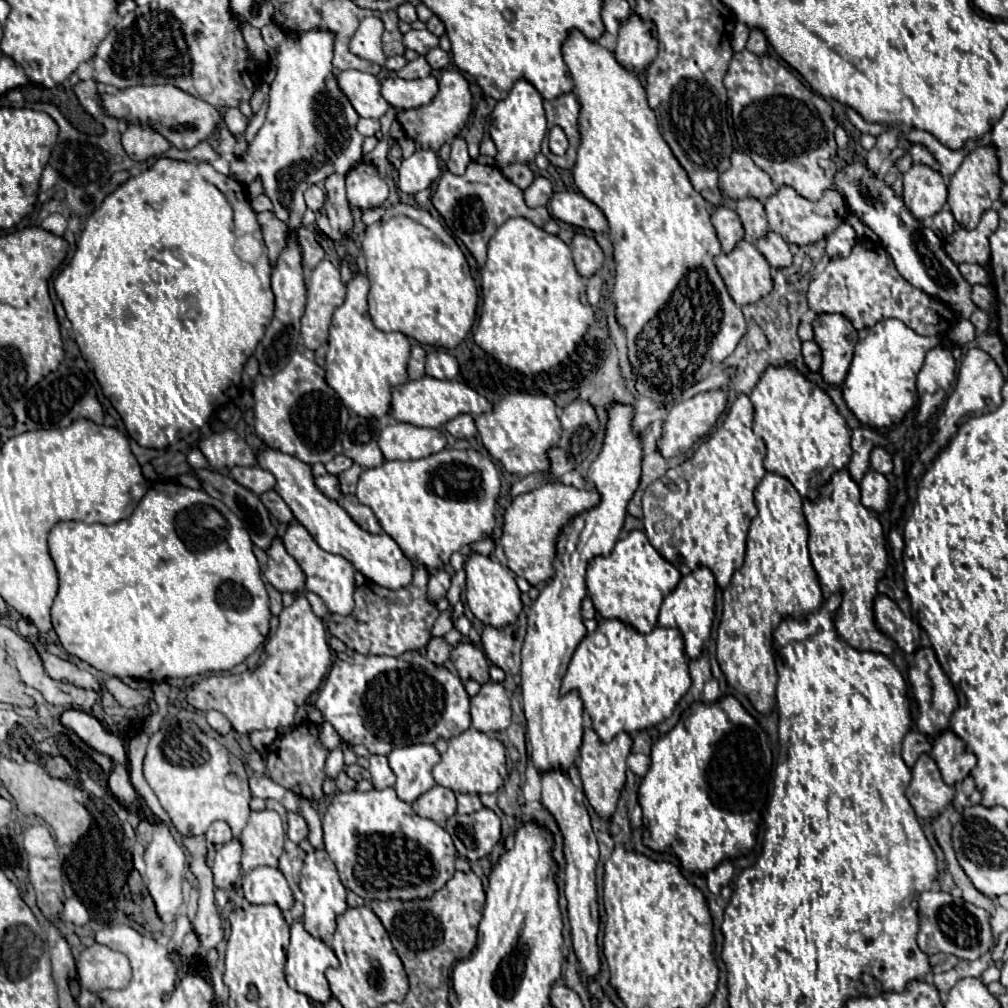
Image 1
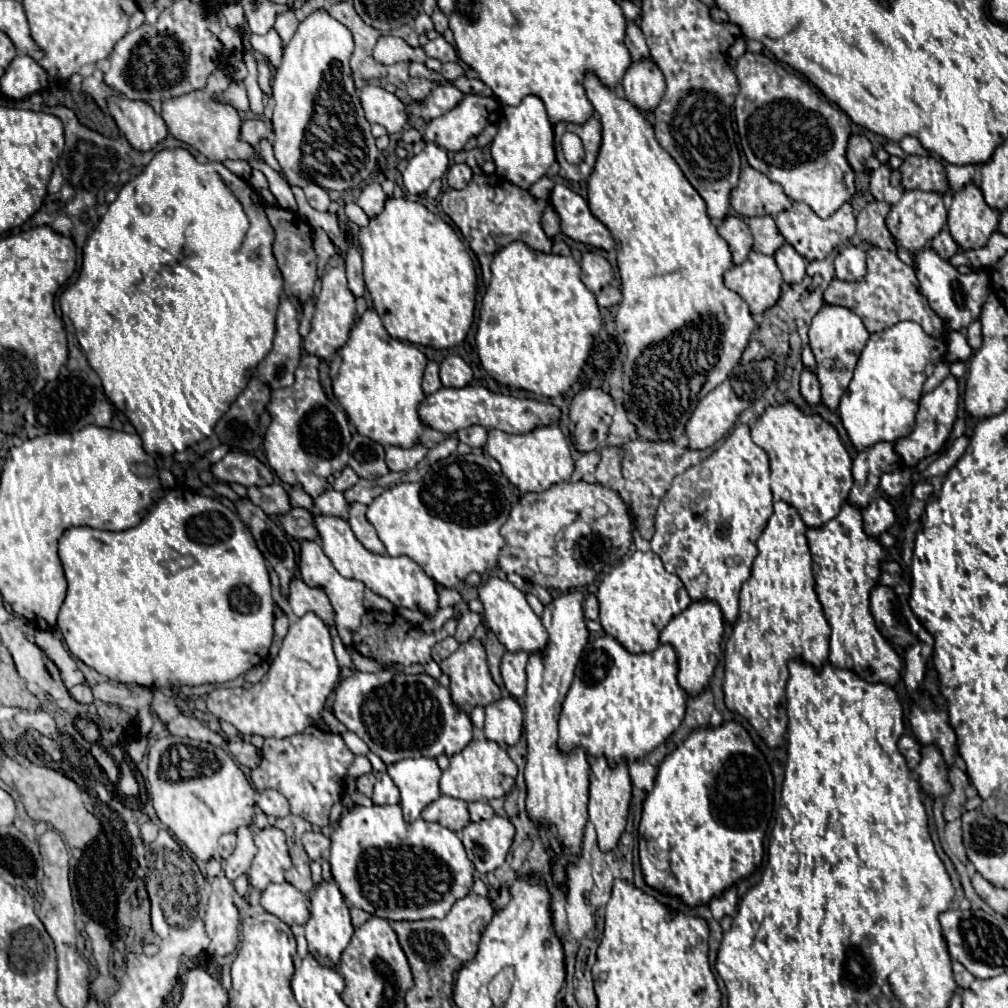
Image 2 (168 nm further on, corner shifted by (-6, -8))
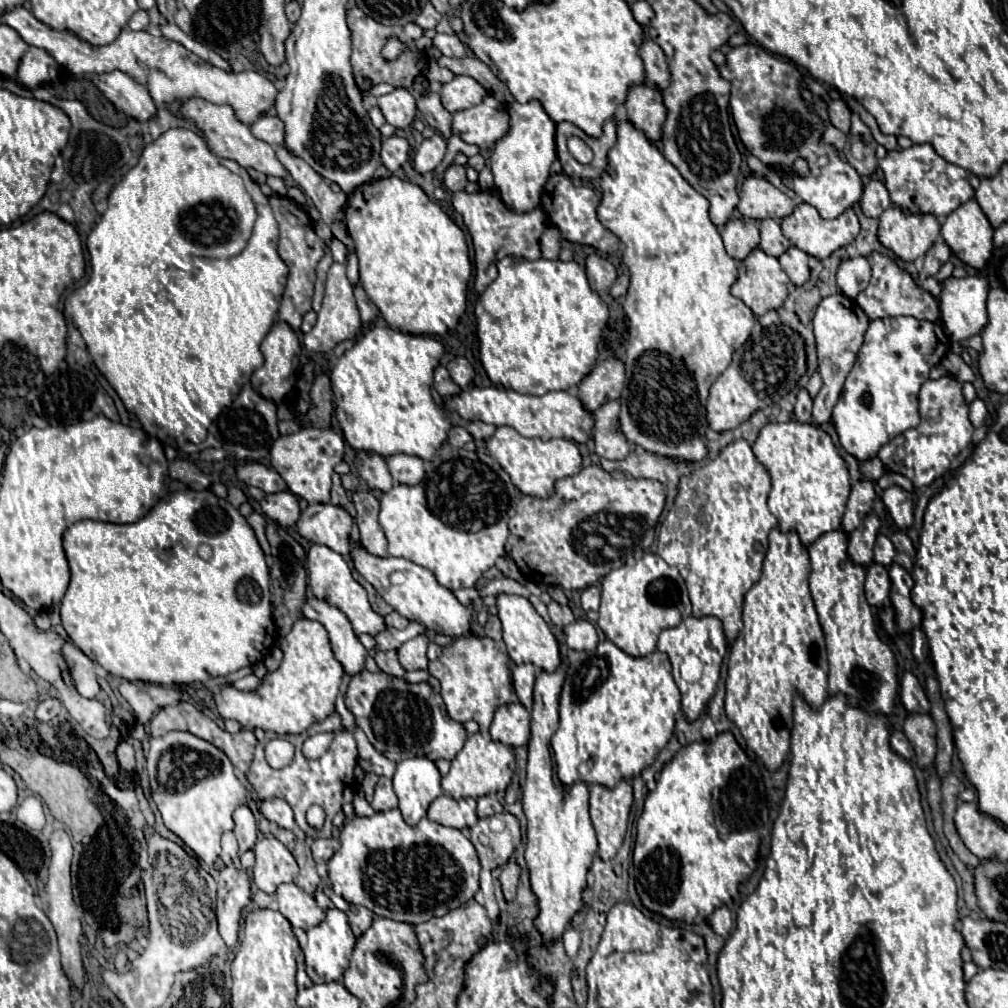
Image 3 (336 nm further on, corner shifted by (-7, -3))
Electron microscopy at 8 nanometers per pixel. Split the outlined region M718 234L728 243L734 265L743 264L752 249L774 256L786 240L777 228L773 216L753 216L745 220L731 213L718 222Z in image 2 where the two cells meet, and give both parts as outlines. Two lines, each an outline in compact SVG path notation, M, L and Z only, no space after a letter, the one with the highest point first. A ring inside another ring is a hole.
M731 213L718 222L718 234L728 243L734 265L743 264L753 249L748 220Z
M753 216L748 219L749 230L753 237L753 249L768 256L774 256L778 248L782 247L786 240L777 228L773 216Z

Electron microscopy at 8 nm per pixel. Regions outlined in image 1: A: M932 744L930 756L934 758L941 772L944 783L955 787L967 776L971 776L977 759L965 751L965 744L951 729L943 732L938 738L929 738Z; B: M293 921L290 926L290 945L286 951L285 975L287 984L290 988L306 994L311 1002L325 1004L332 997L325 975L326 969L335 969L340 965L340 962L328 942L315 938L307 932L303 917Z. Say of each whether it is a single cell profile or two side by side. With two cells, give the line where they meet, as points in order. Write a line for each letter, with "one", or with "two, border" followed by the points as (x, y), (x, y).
A: one
B: one

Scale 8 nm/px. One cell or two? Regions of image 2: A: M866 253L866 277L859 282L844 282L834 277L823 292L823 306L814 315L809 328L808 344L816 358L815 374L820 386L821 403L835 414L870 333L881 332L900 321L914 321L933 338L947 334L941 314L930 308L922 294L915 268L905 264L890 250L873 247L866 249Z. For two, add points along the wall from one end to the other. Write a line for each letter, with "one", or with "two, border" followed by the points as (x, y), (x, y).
A: two, border (823, 303), (848, 307), (860, 318), (869, 333)

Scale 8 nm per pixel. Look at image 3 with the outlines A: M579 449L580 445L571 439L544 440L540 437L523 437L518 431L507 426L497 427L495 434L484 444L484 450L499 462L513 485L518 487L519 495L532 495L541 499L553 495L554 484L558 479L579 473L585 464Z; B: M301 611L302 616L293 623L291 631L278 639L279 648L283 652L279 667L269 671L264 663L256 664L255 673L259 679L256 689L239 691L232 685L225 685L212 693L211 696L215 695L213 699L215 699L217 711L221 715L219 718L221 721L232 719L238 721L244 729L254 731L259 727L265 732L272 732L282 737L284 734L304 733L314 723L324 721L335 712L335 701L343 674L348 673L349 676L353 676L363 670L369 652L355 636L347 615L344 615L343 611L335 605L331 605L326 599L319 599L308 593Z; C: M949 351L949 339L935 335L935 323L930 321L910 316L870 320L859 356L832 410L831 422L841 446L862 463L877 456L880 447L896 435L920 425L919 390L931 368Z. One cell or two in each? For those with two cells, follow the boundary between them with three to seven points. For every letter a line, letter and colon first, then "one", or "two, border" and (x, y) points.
A: one
B: two, border (302, 616), (317, 620), (324, 627), (332, 653), (342, 666), (344, 672)
C: one

